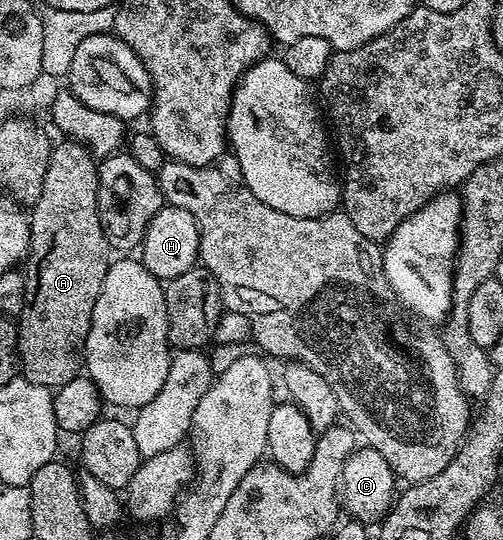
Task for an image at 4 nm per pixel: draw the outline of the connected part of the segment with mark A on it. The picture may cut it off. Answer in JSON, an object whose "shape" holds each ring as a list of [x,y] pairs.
{"shape":[[[62,139],[50,151],[48,171],[44,171],[44,187],[40,199],[29,210],[30,239],[24,258],[26,290],[22,312],[17,314],[18,360],[21,376],[27,381],[47,387],[57,387],[79,376],[84,369],[86,336],[104,275],[112,260],[112,250],[104,235],[98,210],[99,162],[81,141]]]}

